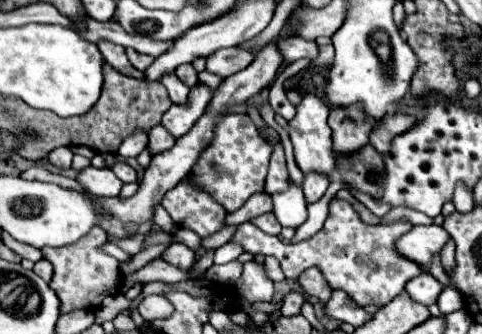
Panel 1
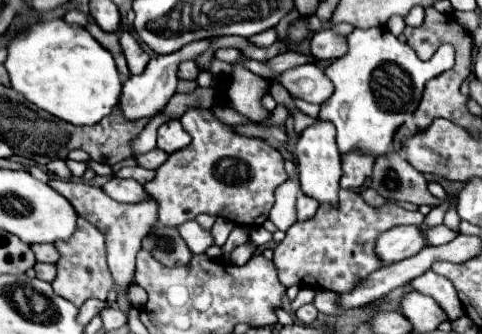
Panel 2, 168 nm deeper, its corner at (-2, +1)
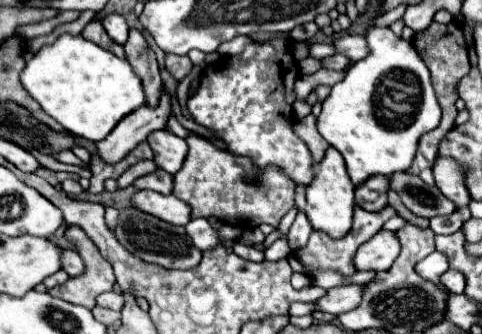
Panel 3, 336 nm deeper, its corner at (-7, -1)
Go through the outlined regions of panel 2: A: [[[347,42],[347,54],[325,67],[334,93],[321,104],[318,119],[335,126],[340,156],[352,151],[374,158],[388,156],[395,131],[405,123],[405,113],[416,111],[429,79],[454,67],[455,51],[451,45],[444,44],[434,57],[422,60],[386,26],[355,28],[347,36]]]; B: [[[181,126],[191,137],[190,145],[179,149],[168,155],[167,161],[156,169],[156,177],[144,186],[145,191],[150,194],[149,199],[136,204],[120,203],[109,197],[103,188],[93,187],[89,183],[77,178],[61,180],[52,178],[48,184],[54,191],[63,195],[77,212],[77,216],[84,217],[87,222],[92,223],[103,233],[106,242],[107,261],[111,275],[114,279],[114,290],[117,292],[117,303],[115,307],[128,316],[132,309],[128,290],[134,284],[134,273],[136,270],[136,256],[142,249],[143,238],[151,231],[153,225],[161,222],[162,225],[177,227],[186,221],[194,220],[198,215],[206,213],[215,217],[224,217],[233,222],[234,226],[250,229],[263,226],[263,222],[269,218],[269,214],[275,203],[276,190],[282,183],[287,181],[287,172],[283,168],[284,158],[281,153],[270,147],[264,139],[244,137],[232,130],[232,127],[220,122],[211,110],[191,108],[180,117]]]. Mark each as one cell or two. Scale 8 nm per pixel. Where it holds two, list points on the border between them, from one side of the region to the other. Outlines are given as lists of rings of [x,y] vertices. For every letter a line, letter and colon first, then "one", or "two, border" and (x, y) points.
A: one
B: two, border (150, 196), (157, 201), (158, 221)

